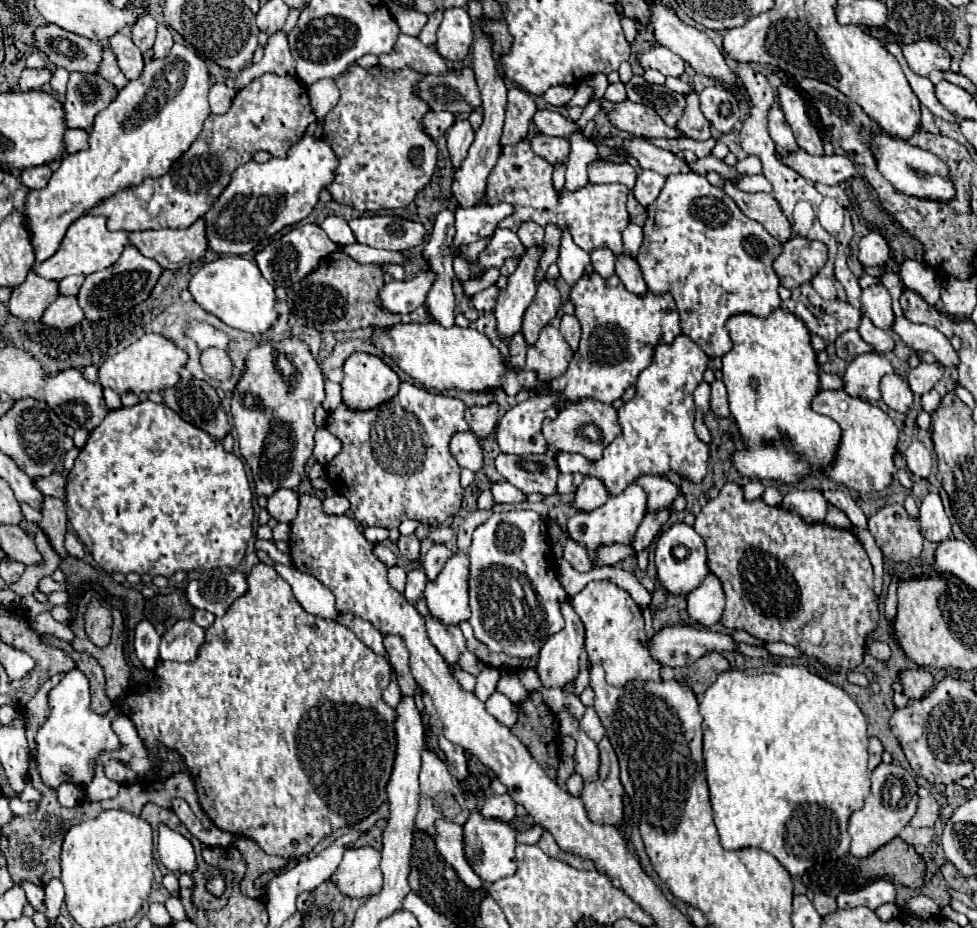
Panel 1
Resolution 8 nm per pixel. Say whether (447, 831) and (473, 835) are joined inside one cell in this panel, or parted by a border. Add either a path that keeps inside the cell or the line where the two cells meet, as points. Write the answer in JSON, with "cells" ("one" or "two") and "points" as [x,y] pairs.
{"cells":"two","points":[[463,825],[464,850],[467,861],[474,869],[474,872],[482,879],[484,886]]}

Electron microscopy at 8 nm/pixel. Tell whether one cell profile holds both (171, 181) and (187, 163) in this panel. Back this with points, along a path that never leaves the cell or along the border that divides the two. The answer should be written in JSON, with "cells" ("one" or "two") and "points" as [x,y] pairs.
{"cells":"one","points":[[181,173]]}

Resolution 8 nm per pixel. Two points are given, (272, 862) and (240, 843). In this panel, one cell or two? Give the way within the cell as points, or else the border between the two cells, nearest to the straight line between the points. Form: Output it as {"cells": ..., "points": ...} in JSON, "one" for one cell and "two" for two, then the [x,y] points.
{"cells":"one","points":[[255,857]]}

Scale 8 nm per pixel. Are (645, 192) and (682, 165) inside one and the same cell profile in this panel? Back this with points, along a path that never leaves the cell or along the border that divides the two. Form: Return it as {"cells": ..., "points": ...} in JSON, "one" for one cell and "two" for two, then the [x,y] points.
{"cells":"two","points":[[626,156],[636,158],[636,160],[638,160],[640,164],[640,168],[646,169],[647,171],[657,172],[660,176],[663,176],[665,179]]}

